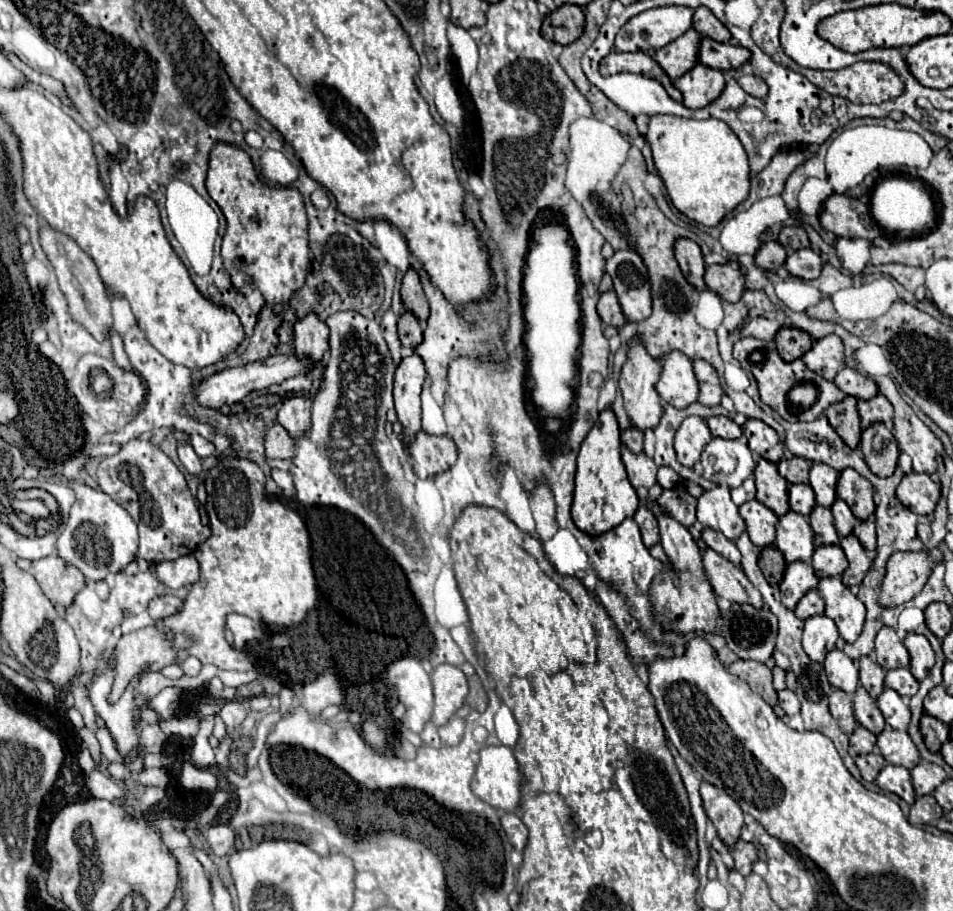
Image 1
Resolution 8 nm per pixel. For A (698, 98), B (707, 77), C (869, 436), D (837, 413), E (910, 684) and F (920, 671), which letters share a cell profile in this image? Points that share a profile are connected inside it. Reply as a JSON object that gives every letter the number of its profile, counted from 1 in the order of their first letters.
{"A":1,"B":1,"C":2,"D":3,"E":4,"F":5}

